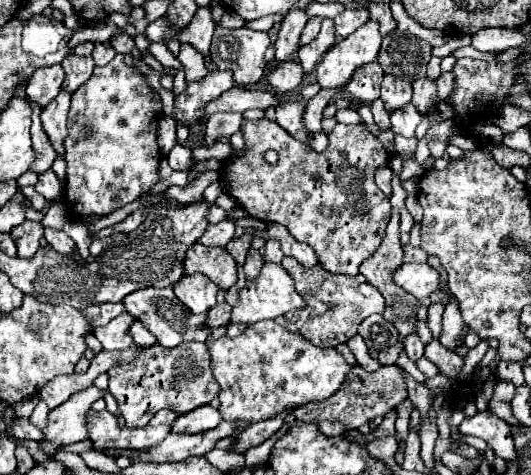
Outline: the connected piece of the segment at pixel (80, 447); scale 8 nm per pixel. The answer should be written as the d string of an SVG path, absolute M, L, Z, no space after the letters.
M83 440L77 443L61 446L58 448L58 452L64 451L64 452L72 452L76 454L81 454L82 452L90 451L90 450L95 450L92 447L92 443L90 440Z

